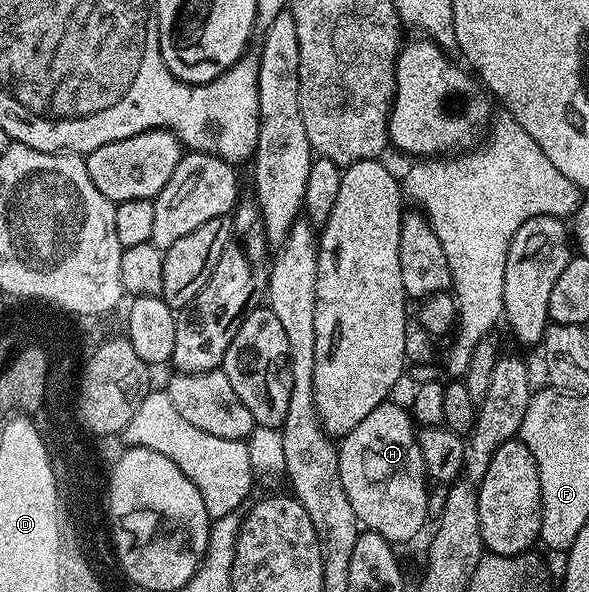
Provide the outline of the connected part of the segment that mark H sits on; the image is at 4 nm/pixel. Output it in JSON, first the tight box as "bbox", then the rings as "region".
{"bbox":[337,403,430,546],"region":[[[390,403],[377,404],[360,422],[360,426],[356,426],[356,430],[341,437],[337,445],[338,473],[344,486],[344,494],[348,494],[348,502],[352,502],[352,510],[359,525],[380,534],[385,540],[390,541],[391,545],[399,546],[398,544],[404,543],[405,540],[416,539],[418,531],[425,526],[426,515],[430,512],[430,492],[426,489],[426,462],[420,436],[416,431],[416,421],[407,409],[405,412],[400,405]]]}

